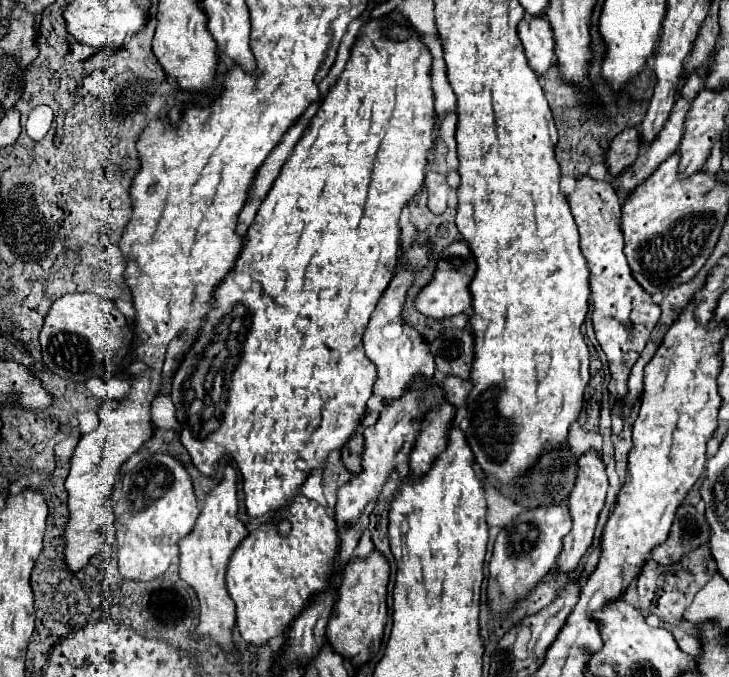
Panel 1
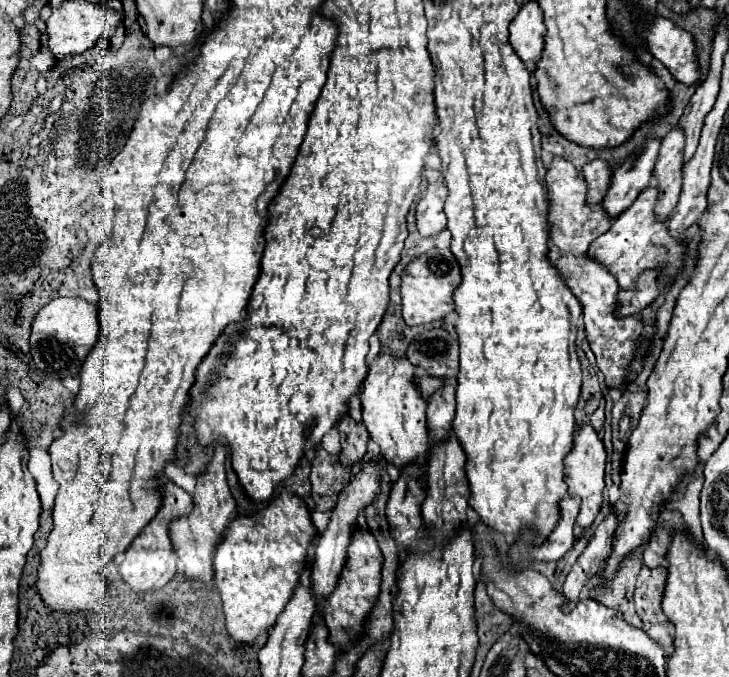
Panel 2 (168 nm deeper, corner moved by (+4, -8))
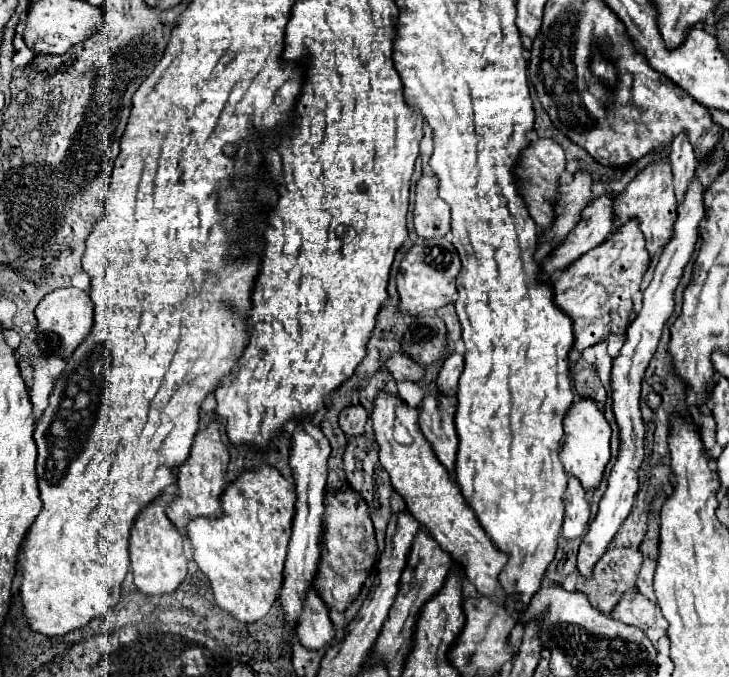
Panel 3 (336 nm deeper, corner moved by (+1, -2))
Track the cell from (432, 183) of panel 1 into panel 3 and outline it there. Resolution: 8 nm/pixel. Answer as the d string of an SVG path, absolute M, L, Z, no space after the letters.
M421 176L417 182L413 226L415 232L423 238L445 236L449 232L449 206L437 196L439 178Z

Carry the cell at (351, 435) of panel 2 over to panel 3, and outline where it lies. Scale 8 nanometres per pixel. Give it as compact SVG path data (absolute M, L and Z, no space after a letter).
M347 406L341 414L339 414L339 426L345 432L345 436L363 436L365 434L365 426L367 426L369 414L363 406Z

